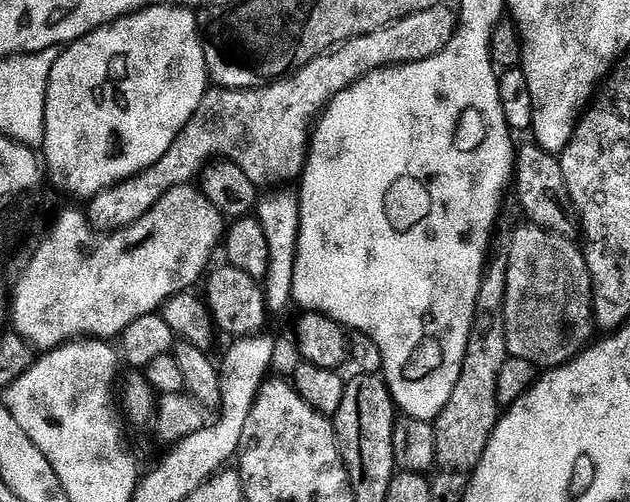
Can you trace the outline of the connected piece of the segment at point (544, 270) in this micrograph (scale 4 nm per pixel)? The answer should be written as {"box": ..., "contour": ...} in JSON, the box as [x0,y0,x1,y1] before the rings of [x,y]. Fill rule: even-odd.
{"box":[503,222,594,369],"contour":[[[526,222],[509,243],[509,263],[504,264],[503,330],[510,356],[531,361],[538,369],[561,367],[578,354],[594,338],[593,286],[585,253],[564,234]]]}

